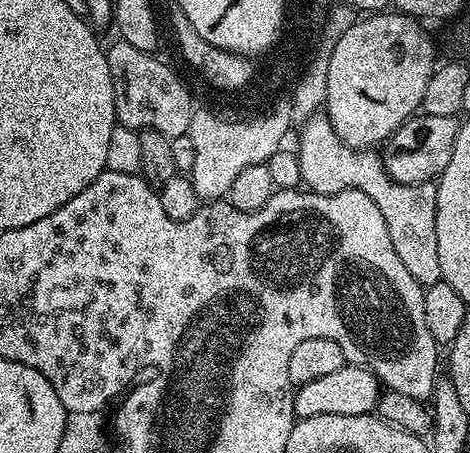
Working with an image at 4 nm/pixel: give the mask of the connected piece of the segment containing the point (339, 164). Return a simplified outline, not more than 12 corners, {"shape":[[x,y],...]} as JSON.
{"shape":[[326,113],[298,131],[302,185],[360,190],[381,208],[409,276],[437,257],[437,186],[401,184],[374,149],[354,150]]}

